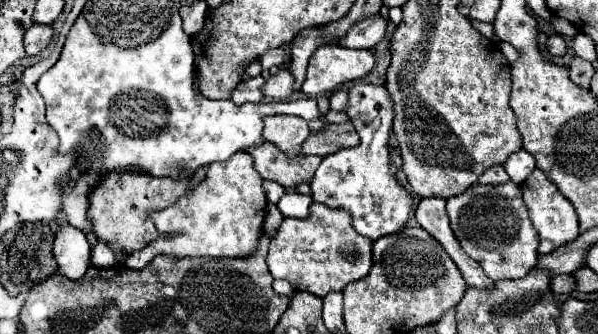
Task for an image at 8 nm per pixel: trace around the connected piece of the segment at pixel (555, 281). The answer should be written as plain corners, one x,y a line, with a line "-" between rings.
553,275
551,291
553,293
571,293
573,291
573,279
569,275

